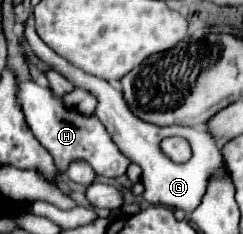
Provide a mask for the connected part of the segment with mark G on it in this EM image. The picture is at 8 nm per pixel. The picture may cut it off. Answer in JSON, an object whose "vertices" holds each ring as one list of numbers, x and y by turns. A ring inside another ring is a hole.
{"vertices":[[27,24,23,28,23,34,25,34,25,40,31,46,31,50,37,54,37,58,47,62,57,72,61,72,77,88,91,90,99,98,99,104,97,104,97,110,95,110,97,118,109,130,109,134,113,136,115,144,121,148,121,152,125,156,129,156,135,164,139,164,141,170,143,170,143,176,141,176,141,182,145,186,143,198,149,204,161,204,161,206,167,206,167,208,181,208,185,214,191,214,199,206,211,174,217,172,223,166,221,164,223,156,219,152,217,138,205,126,199,126,199,128,181,128,181,126,161,128,161,126,155,126,155,124,149,124,149,122,137,118,129,110,129,106,127,106,127,102,125,102,125,98,123,98,123,94,121,94,121,90,117,86,113,86,113,84,109,84,109,82,105,82,101,78,95,78,95,76,75,68,71,62,65,62,65,58,61,58,47,44,43,44,43,40,37,36,37,32,35,32,35,28,31,24],[167,136,183,136,183,138,187,138,189,144,191,144,191,150,193,150,193,158,189,162,185,162,185,164,171,162,159,148,159,142,163,138,167,138]]}

